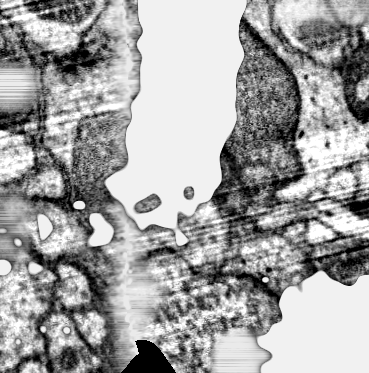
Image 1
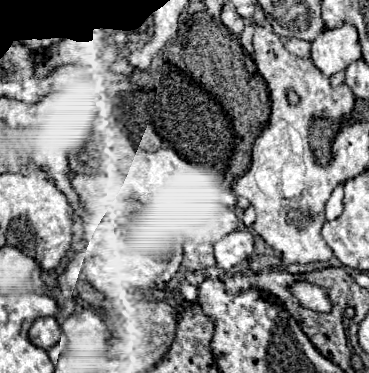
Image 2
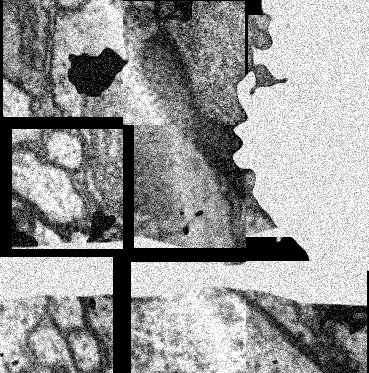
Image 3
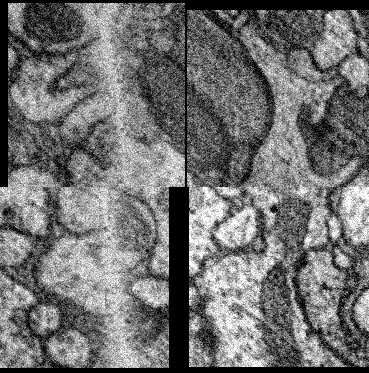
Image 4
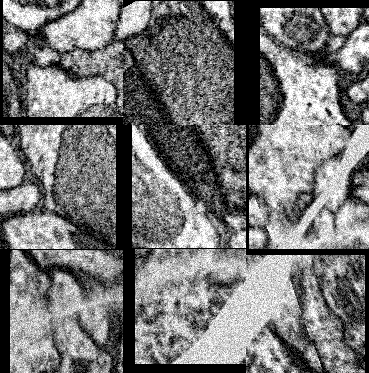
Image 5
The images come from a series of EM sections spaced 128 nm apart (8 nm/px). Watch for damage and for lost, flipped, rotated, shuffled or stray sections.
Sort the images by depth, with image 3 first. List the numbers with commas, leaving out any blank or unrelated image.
3, 1, 5, 4, 2

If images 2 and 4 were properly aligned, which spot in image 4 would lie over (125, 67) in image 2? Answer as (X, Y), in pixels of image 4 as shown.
(136, 40)

